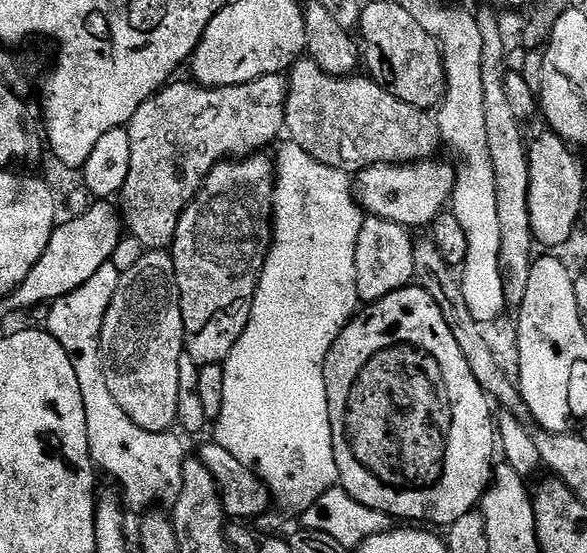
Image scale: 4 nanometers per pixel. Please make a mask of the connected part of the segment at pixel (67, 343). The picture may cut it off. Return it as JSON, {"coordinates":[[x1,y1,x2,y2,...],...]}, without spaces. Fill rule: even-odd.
{"coordinates":[[113,261,106,262,80,288,68,296,57,298,49,307,50,319,45,329,74,359,76,376,80,380,80,396,84,400,84,420,88,424,88,448,95,467,111,474,123,486,121,497,127,511,146,512,151,508,173,507,184,484,184,464,188,451,174,432,157,434,140,428,128,420,128,412,116,404,102,367,102,325,104,316,116,296,120,275]]}

